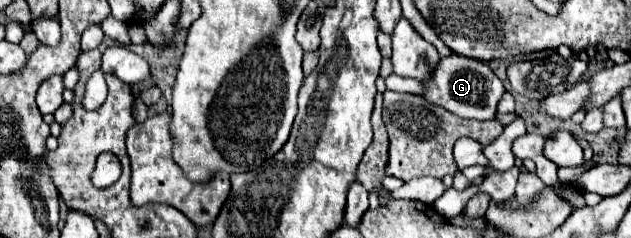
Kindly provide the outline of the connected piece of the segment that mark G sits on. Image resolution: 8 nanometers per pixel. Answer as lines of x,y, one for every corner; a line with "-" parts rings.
462,55
442,59
438,65
438,71
434,71
434,79
424,85
426,85
426,93
424,93
426,101
440,105
458,117
478,119
478,121
492,119
496,115
496,105
504,95
504,85
490,71
488,63
478,59
466,59

